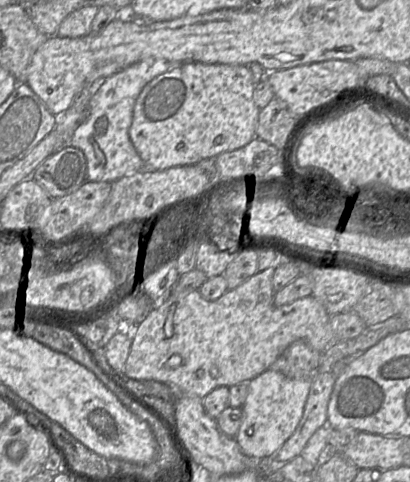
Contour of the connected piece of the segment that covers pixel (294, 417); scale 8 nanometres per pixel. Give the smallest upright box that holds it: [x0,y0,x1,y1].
[235,369,311,461]

